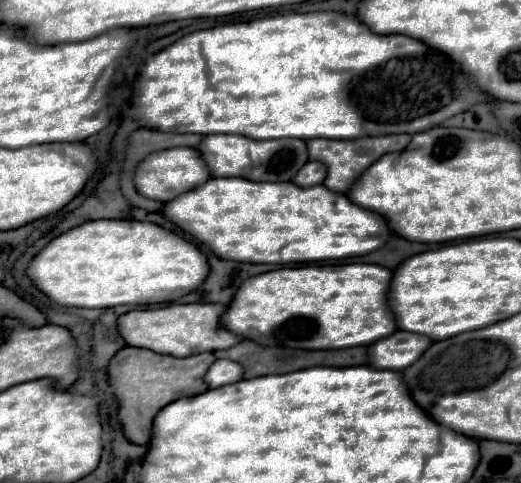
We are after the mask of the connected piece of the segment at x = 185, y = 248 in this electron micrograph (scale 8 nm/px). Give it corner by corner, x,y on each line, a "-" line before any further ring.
101,219
73,227
49,241
27,265
25,275
61,307
107,309
117,305
171,303
195,291
207,277
205,255
187,239
155,223

